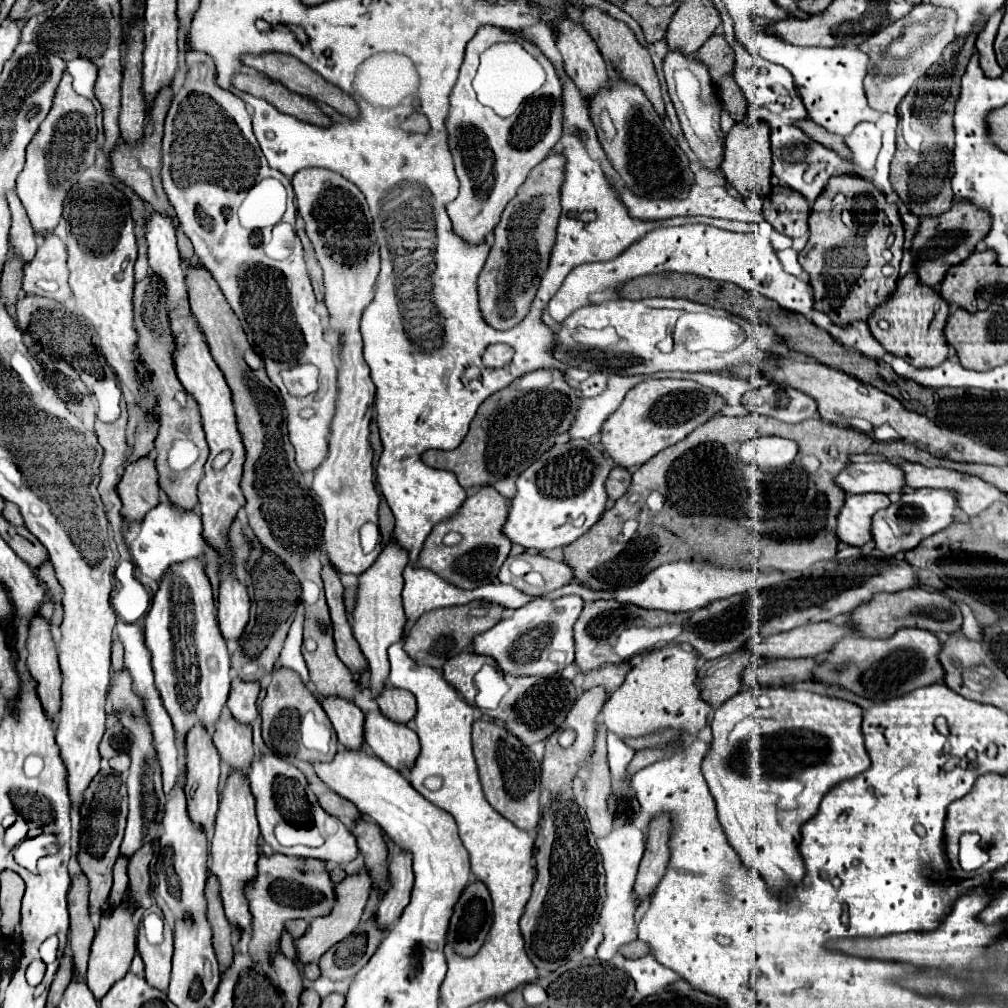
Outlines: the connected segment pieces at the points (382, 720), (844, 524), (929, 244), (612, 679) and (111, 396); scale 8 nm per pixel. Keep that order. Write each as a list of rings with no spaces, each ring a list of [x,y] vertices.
[[[381,711],[365,713],[363,737],[371,751],[393,769],[409,771],[419,753],[419,739],[413,729],[387,719]]]
[[[863,493],[859,497],[845,497],[845,503],[837,515],[835,537],[845,545],[865,545],[867,541],[871,541],[871,517],[879,509],[885,509],[889,503],[889,497],[883,493]]]
[[[955,203],[951,211],[943,213],[943,217],[921,219],[911,245],[913,265],[917,269],[921,285],[939,289],[947,269],[967,259],[971,251],[977,247],[977,243],[983,239],[985,231],[987,231],[987,217],[983,217],[983,213],[979,213],[977,209],[971,209],[971,205],[963,205],[963,203]]]
[[[619,663],[619,665],[605,665],[603,669],[595,669],[591,673],[585,675],[585,681],[583,681],[583,691],[591,689],[591,687],[597,687],[601,685],[605,689],[607,695],[611,695],[621,683],[623,683],[623,677],[627,675],[631,667],[627,663]]]
[[[104,377],[93,381],[88,387],[88,389],[91,389],[89,391],[91,398],[97,398],[97,402],[100,402],[96,419],[102,423],[113,423],[115,418],[119,418],[121,414],[122,391],[115,381],[114,377]]]

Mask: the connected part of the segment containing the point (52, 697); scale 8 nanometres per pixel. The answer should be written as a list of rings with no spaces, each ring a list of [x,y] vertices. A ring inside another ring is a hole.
[[[35,617],[27,635],[27,669],[39,683],[37,693],[43,707],[51,717],[57,717],[61,705],[61,673],[57,661],[57,649],[49,633],[47,621]]]

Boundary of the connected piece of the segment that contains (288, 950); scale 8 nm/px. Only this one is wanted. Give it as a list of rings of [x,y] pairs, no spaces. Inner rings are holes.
[[[283,931],[280,939],[280,950],[288,958],[297,963],[297,954],[295,952],[295,947],[293,944],[293,939],[287,931]]]

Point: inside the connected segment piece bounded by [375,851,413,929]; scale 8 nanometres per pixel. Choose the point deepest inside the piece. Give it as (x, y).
(391, 906)

